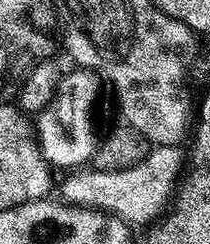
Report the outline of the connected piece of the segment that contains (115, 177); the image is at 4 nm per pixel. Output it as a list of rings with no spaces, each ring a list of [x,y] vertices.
[[[177,145],[172,147],[154,146],[145,160],[122,171],[74,170],[72,173],[66,174],[69,176],[62,183],[60,180],[60,198],[71,207],[88,207],[94,211],[104,211],[106,215],[122,219],[124,223],[130,225],[141,223],[144,219],[156,220],[170,206],[171,200],[174,198],[175,184],[182,174],[181,149]]]

